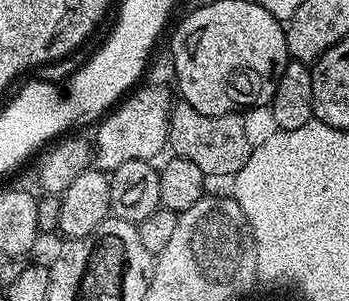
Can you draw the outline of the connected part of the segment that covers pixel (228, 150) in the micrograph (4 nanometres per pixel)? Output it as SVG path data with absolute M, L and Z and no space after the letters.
M183 102L173 103L172 112L168 118L168 143L173 157L194 162L198 170L206 178L212 176L225 176L231 178L236 175L242 166L246 166L246 158L250 158L254 143L246 136L246 126L243 115L227 112L221 116L198 114L194 106Z

